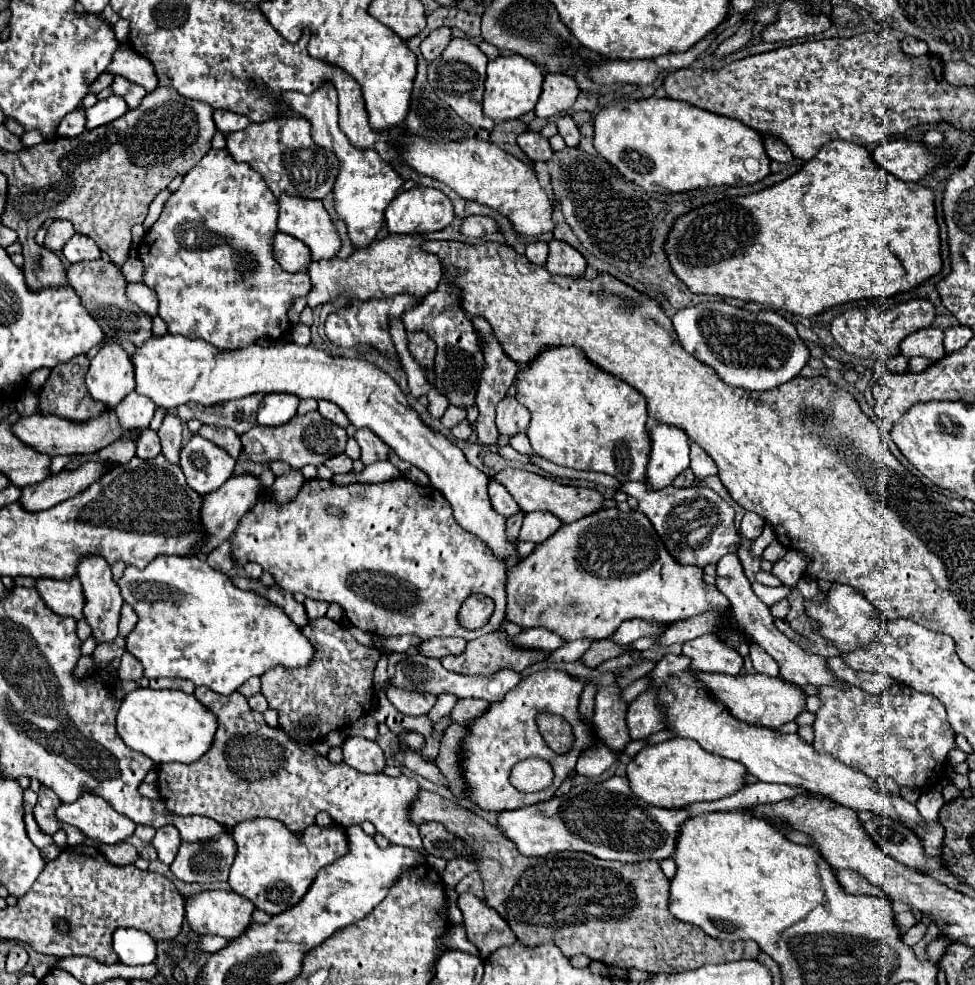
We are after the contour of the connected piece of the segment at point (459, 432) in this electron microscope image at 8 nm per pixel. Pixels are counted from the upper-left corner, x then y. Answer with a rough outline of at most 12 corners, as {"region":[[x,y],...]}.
{"region":[[468,419],[452,427],[456,439],[468,439],[474,427]]}

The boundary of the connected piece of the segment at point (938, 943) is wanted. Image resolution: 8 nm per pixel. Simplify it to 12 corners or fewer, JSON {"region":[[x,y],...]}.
{"region":[[940,937],[930,943],[930,961],[938,963],[948,941]]}

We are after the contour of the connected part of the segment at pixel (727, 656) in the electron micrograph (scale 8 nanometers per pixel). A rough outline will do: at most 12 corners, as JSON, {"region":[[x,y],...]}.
{"region":[[716,635],[686,641],[692,669],[738,675],[742,655]]}

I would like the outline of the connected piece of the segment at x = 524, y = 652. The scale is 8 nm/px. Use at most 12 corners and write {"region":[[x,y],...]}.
{"region":[[506,631],[468,641],[446,655],[448,671],[474,675],[524,671],[550,653],[516,649]]}

